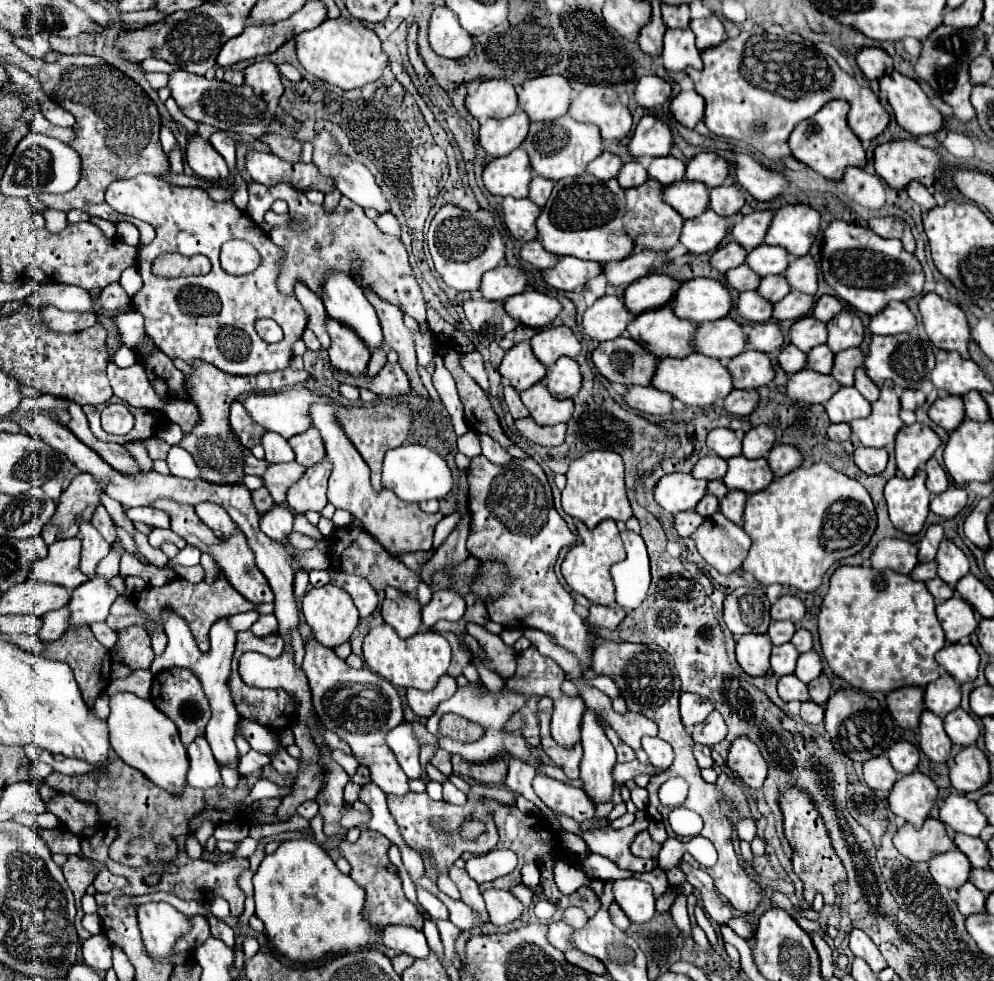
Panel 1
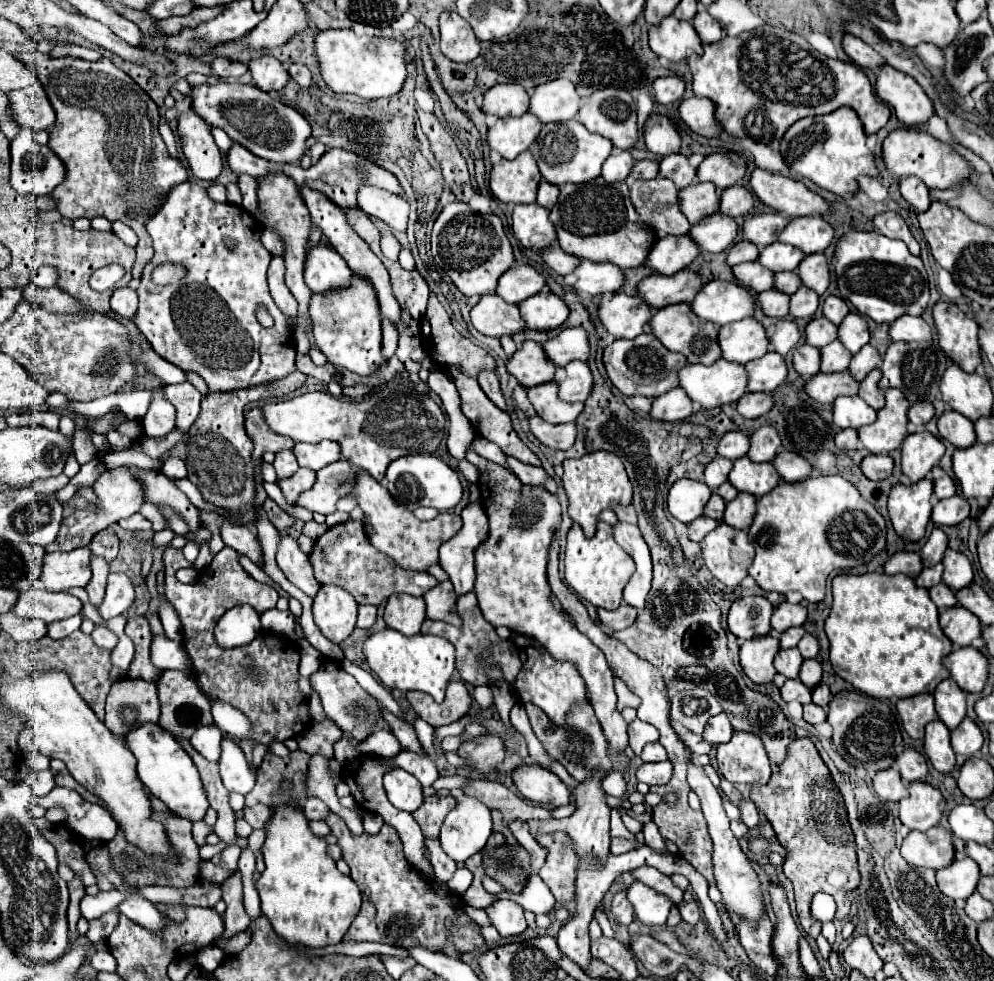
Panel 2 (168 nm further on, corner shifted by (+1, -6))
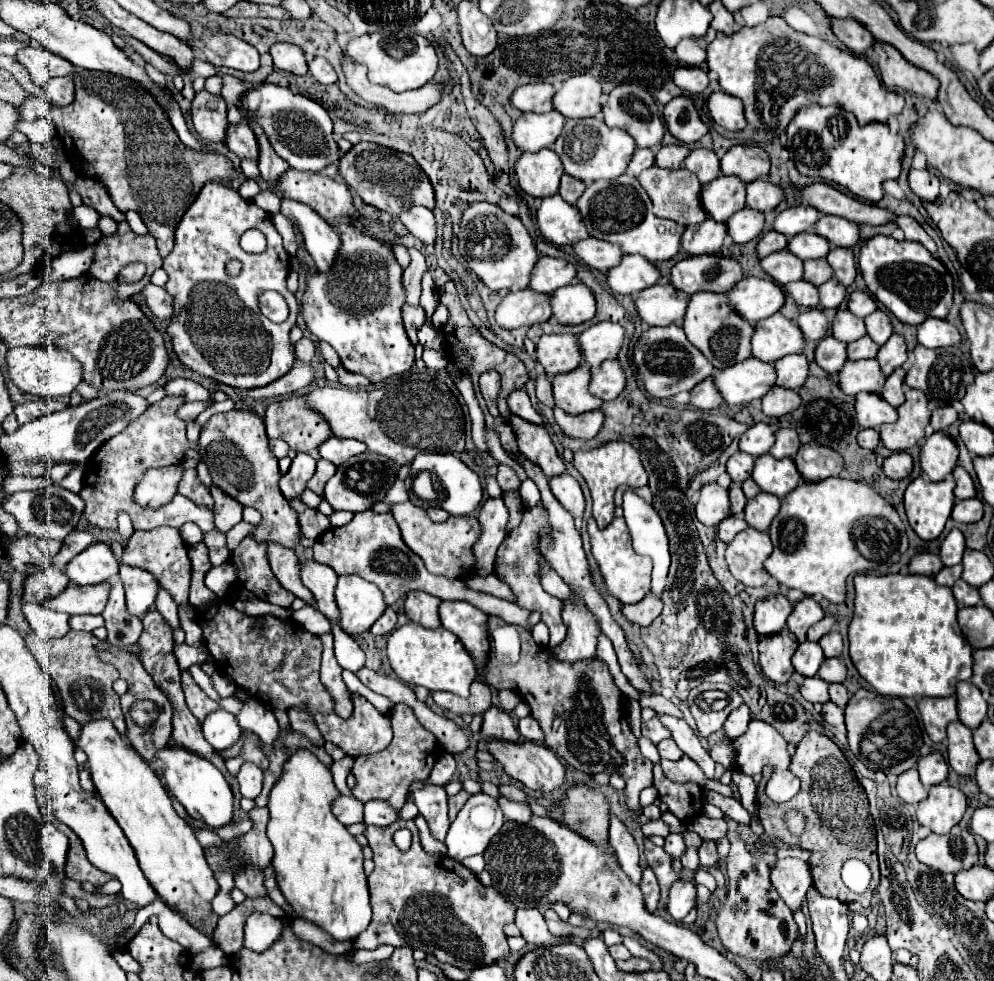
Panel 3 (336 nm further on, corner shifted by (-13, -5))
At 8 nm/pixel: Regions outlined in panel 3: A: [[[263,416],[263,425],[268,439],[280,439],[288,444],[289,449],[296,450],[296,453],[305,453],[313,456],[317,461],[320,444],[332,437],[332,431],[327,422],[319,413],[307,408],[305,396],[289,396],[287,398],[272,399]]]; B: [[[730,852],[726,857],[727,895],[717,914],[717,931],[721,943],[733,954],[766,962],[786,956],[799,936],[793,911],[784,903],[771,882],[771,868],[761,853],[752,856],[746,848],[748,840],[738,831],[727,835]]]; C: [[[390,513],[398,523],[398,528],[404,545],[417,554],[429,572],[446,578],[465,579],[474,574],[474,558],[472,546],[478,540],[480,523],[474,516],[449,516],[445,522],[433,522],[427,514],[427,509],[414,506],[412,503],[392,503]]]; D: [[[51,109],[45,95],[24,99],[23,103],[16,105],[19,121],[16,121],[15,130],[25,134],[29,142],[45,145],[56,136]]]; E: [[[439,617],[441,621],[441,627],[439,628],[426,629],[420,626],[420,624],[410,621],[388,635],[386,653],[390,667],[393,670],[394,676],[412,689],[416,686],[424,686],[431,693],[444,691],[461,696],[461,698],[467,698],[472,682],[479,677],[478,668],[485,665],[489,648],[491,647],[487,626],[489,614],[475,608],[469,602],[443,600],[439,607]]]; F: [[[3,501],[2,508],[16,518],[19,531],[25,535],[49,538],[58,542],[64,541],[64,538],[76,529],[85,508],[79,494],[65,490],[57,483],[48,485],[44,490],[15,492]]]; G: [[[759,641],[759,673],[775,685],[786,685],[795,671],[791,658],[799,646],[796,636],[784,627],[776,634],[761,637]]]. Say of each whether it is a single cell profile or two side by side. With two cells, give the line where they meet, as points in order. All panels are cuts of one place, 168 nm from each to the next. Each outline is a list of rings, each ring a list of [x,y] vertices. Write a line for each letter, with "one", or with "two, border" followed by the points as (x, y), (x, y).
A: one
B: one
C: one
D: two, border (49, 116), (42, 116), (34, 121), (19, 119)
E: two, border (441, 627), (451, 631), (460, 640), (478, 667)
F: one
G: one

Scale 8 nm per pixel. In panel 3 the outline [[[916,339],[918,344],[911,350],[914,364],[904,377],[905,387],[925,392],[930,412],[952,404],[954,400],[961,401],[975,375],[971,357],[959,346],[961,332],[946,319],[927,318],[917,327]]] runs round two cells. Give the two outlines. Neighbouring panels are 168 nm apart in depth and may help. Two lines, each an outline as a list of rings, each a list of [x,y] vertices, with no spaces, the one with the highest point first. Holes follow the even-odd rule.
[[[927,318],[917,327],[916,339],[926,348],[943,349],[959,345],[961,332],[946,319]]]
[[[917,344],[911,352],[914,355],[914,364],[906,372],[904,384],[906,388],[925,392],[930,412],[935,408],[952,404],[954,400],[961,401],[964,398],[967,386],[974,381],[975,367],[971,362],[971,357],[968,357],[959,345],[931,349]]]

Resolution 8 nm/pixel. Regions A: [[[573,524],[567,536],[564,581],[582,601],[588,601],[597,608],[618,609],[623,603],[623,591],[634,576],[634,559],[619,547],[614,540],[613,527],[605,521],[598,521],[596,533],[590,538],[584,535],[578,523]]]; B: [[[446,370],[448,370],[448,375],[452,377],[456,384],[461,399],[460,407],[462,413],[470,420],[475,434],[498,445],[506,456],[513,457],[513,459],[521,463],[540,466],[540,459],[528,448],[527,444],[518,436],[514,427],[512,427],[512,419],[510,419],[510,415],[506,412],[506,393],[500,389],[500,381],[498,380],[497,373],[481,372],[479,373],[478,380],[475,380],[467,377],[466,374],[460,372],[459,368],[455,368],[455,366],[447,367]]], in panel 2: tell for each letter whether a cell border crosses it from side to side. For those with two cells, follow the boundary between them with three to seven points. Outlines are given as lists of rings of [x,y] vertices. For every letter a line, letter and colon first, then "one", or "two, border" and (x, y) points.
A: one
B: two, border (477, 380), (481, 390), (505, 412)

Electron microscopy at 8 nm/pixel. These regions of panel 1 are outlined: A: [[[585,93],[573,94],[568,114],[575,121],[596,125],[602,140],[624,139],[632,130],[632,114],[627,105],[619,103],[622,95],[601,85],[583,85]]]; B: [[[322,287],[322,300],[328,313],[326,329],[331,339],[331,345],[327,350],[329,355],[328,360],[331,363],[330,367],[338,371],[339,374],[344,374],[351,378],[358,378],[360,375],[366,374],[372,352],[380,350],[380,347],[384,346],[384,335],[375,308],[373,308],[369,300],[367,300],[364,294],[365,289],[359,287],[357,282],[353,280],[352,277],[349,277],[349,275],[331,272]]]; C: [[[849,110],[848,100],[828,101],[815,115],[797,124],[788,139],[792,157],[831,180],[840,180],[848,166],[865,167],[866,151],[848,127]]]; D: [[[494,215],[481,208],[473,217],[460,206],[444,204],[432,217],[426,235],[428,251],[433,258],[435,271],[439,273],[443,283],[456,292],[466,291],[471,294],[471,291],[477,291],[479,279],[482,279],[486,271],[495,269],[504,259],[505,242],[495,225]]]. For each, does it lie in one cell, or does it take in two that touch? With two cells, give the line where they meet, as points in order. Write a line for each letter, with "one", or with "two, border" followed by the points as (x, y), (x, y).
A: one
B: two, border (328, 317), (330, 316), (349, 328), (371, 352)
C: one
D: one

